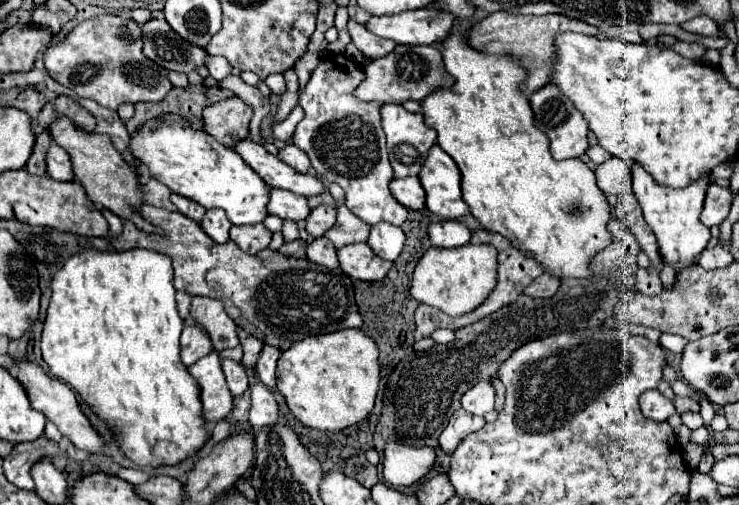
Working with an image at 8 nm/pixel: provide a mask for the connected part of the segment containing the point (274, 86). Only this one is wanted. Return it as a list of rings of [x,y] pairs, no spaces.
[[[270,74],[270,78],[266,78],[264,80],[268,86],[270,86],[270,90],[274,92],[274,94],[284,94],[286,92],[286,84],[284,84],[284,76],[282,74]]]

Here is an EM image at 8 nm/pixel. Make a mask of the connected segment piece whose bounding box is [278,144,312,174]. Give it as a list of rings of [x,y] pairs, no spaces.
[[[288,144],[284,150],[280,150],[278,158],[282,162],[286,162],[290,168],[294,168],[296,172],[300,172],[300,174],[306,174],[306,172],[312,170],[308,156],[298,146],[294,146],[294,144]]]

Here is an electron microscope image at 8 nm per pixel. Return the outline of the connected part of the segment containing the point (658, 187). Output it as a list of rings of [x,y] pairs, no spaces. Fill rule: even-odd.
[[[634,164],[632,172],[634,172],[634,196],[642,206],[648,226],[654,230],[658,238],[658,246],[664,262],[674,264],[678,270],[690,266],[694,258],[704,250],[706,242],[710,240],[710,230],[700,222],[704,194],[710,186],[710,178],[700,176],[696,182],[690,182],[690,186],[670,188],[650,178],[650,174],[640,164]]]

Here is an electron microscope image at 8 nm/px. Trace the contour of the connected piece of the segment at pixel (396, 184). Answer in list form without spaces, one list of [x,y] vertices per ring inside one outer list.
[[[400,178],[390,182],[392,196],[408,210],[420,210],[424,208],[424,190],[420,186],[418,178]]]

